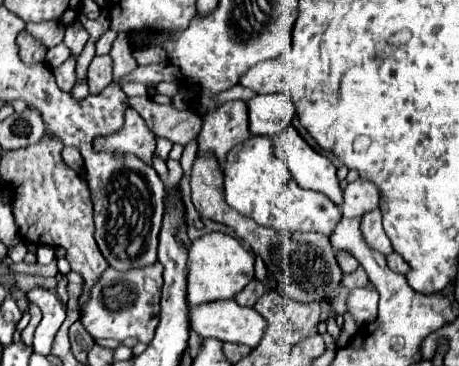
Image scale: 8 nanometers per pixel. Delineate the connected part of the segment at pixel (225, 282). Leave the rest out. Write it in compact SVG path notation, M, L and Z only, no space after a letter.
M210 232L192 242L188 256L188 304L230 300L254 278L254 254L236 238L224 232Z

